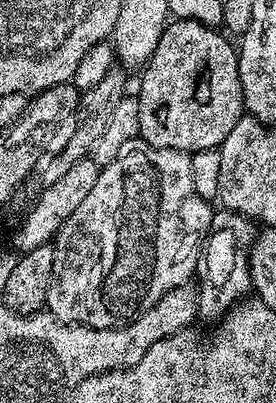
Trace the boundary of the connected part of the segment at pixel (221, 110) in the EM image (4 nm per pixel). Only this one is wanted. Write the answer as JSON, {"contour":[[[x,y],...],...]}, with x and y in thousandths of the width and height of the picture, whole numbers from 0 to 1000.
{"contour":[[[623,47],[598,62],[572,97],[572,117],[558,117],[558,136],[504,184],[504,191],[511,189],[507,223],[500,223],[507,340],[533,360],[576,370],[641,370],[649,380],[692,385],[736,370],[793,365],[819,345],[819,335],[848,325],[873,290],[888,288],[891,273],[855,154],[862,122],[822,97],[830,99],[793,69],[736,62],[714,52]]]}

